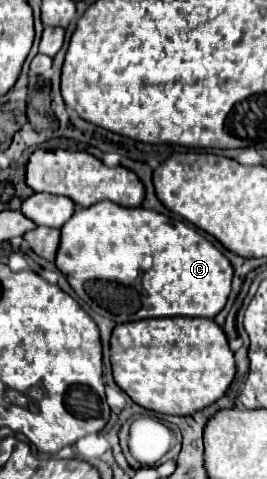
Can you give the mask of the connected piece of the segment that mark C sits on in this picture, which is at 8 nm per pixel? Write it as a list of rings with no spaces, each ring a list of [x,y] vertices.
[[[98,202],[90,208],[78,208],[72,214],[72,218],[60,228],[56,266],[84,304],[100,316],[106,312],[116,324],[162,316],[214,318],[228,300],[234,272],[226,256],[184,222],[174,224],[170,218],[154,210],[124,208],[114,202]]]

